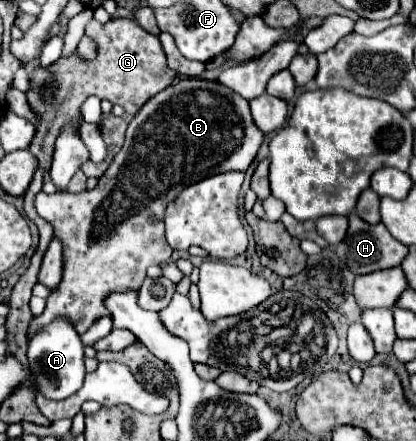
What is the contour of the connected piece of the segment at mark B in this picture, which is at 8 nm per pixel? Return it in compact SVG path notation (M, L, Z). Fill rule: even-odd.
M188 78L168 86L166 90L150 98L130 120L122 150L116 154L94 190L84 190L80 194L40 192L36 196L36 210L54 226L54 236L60 238L66 248L66 260L62 282L48 296L44 314L32 320L30 336L60 314L72 320L78 334L84 334L98 318L106 314L110 316L104 300L112 292L128 292L130 288L138 290L146 278L146 268L150 264L164 264L170 258L172 248L164 238L166 204L170 204L170 200L174 200L174 196L178 196L182 188L206 176L230 170L244 172L256 158L262 140L264 134L258 132L256 124L252 122L248 100L234 94L232 90L222 90L222 84L208 84L206 80ZM197 89L208 92L208 96L192 96L192 90L198 92Z

